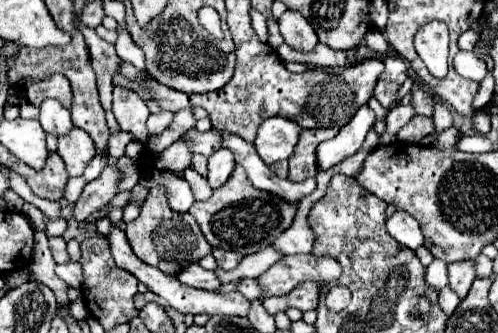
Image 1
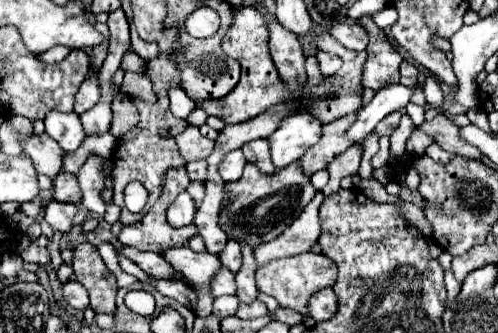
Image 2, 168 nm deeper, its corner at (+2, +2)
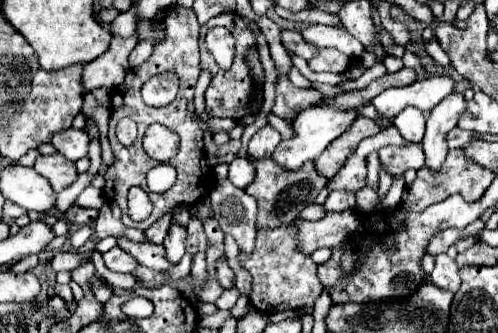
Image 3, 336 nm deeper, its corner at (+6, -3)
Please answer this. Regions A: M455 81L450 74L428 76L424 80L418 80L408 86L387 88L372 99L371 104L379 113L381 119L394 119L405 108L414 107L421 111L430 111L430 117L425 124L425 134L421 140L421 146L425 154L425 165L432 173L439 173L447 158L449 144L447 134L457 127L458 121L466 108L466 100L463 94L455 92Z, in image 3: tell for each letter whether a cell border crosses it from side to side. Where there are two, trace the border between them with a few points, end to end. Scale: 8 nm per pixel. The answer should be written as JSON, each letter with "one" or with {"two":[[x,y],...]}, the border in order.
{"A":{"two":[[455,92],[445,97],[430,111]]}}

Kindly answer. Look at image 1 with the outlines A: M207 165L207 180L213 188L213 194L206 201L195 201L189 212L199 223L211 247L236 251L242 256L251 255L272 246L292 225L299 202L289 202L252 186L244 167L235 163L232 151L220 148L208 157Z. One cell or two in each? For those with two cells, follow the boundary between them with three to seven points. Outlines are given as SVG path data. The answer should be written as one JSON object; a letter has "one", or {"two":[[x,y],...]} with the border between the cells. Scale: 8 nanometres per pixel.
{"A":{"two":[[236,164],[227,181],[213,190]]}}

